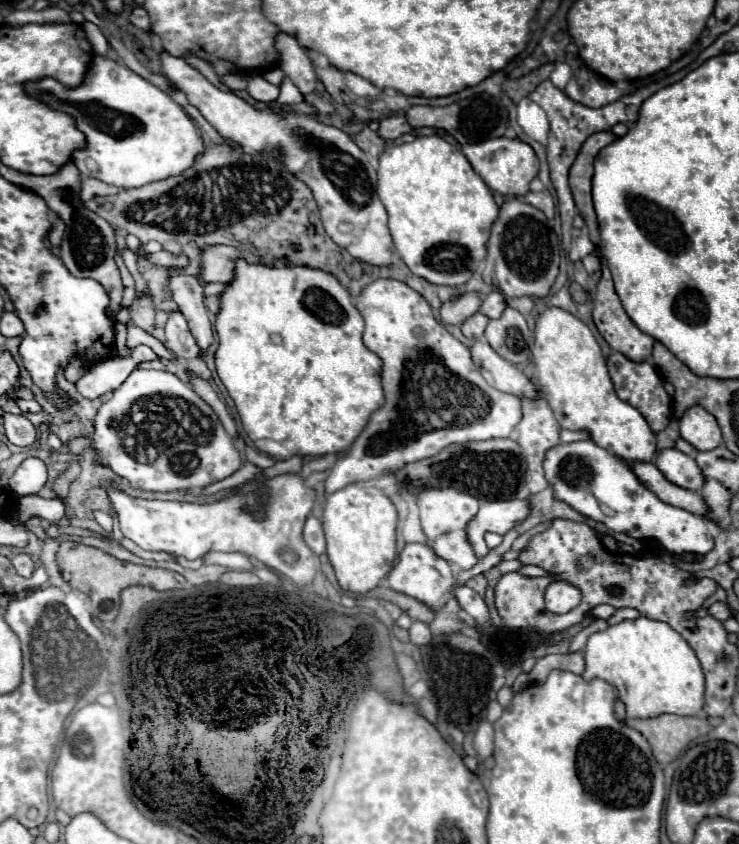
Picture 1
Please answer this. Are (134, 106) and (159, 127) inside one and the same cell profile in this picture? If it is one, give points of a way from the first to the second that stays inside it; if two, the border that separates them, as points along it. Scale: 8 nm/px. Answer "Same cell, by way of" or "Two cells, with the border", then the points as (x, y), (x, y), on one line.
Same cell, by way of (147, 118)

